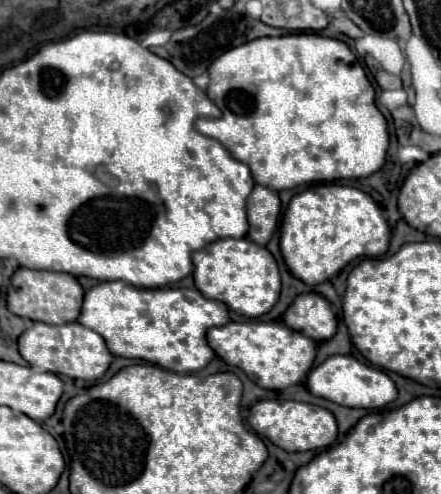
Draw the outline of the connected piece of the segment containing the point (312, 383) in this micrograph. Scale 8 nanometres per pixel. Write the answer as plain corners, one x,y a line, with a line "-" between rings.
330,356
320,366
312,368
306,380
308,390
314,396
332,400
342,406
350,408
382,408
396,400
398,390
396,384
390,380
388,374
384,374
378,368
370,368
362,362
358,362
354,356

